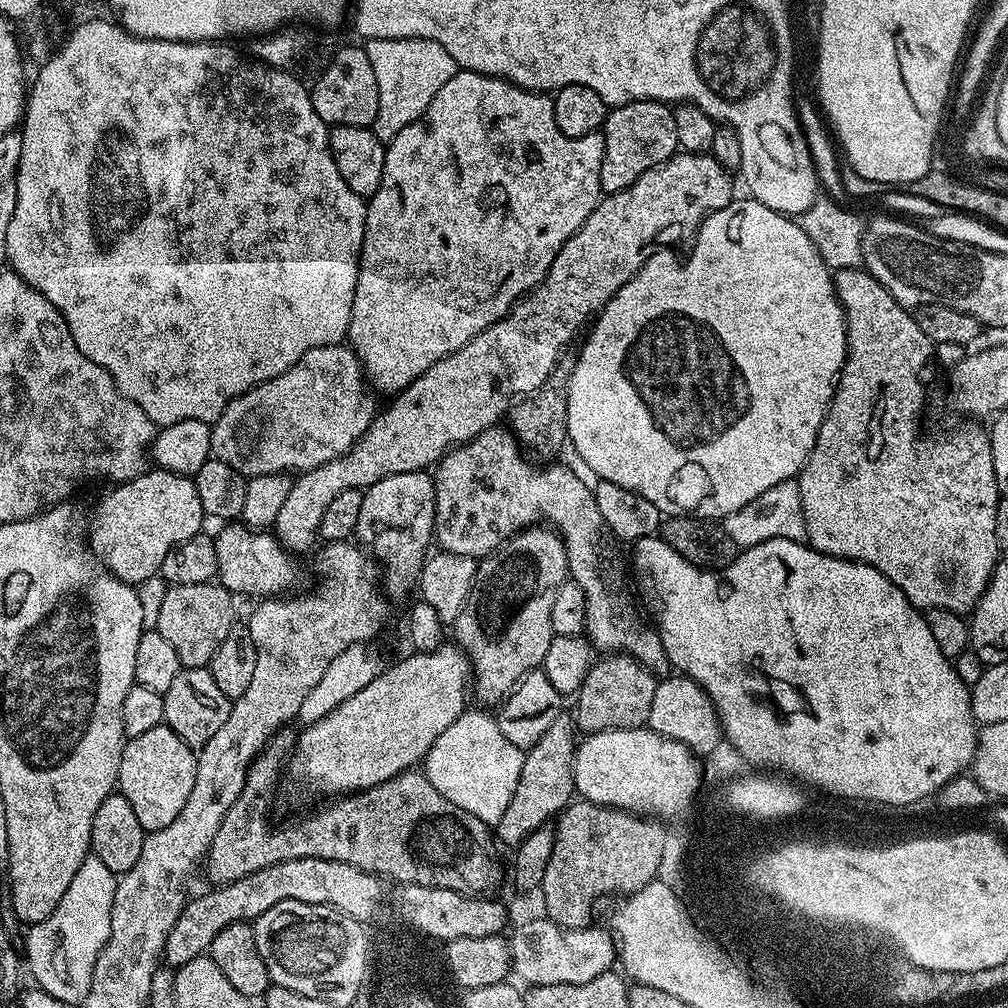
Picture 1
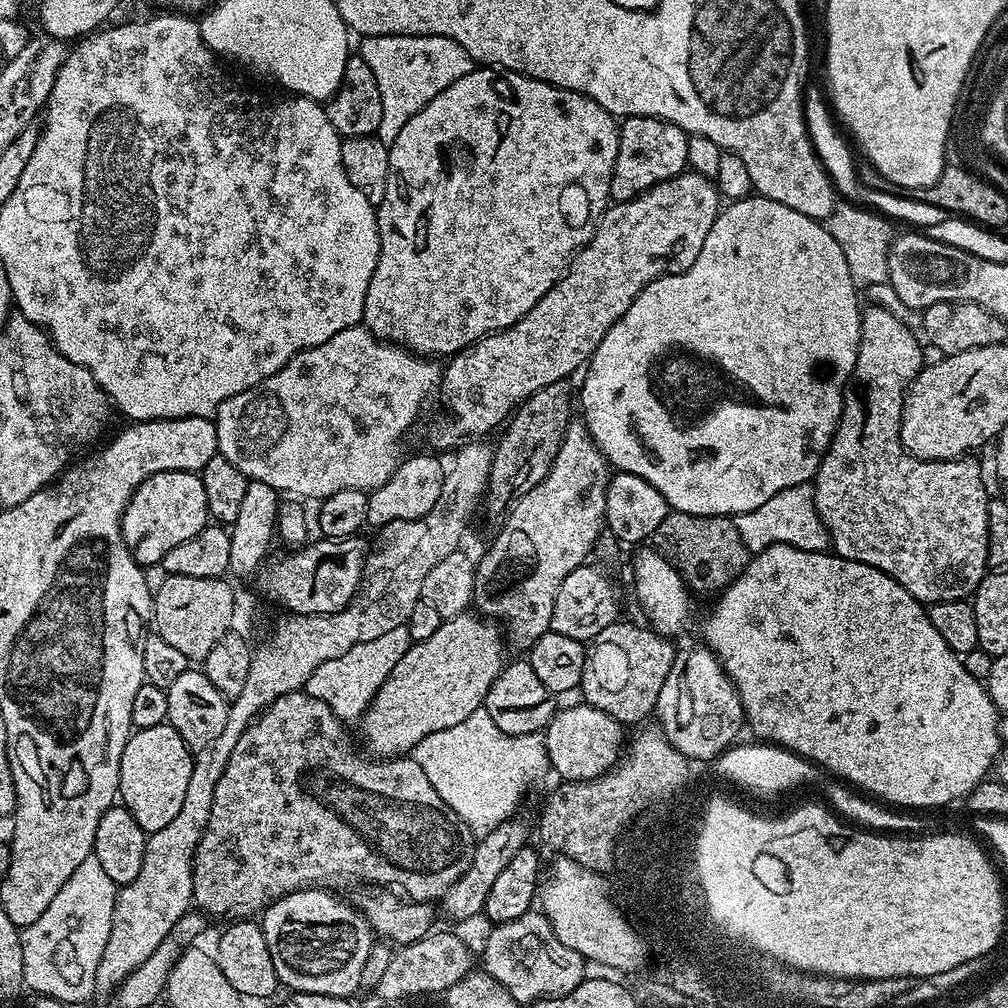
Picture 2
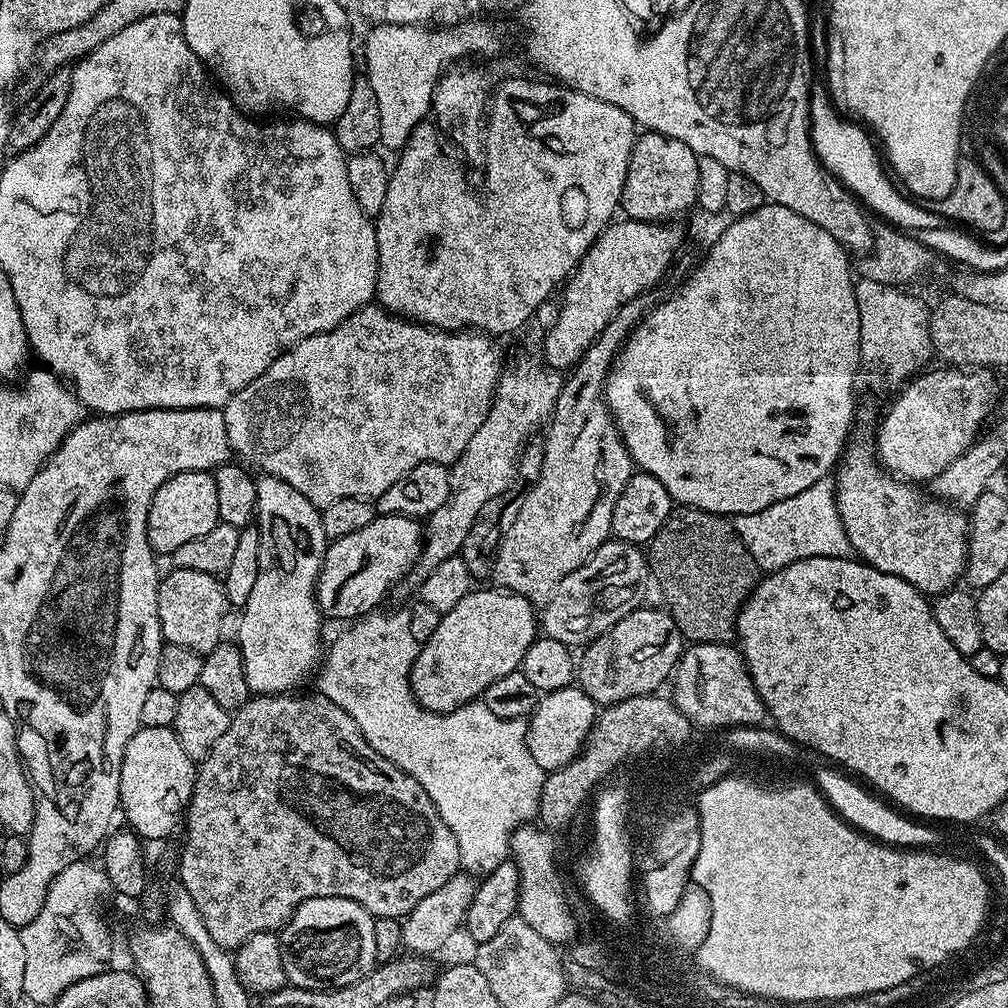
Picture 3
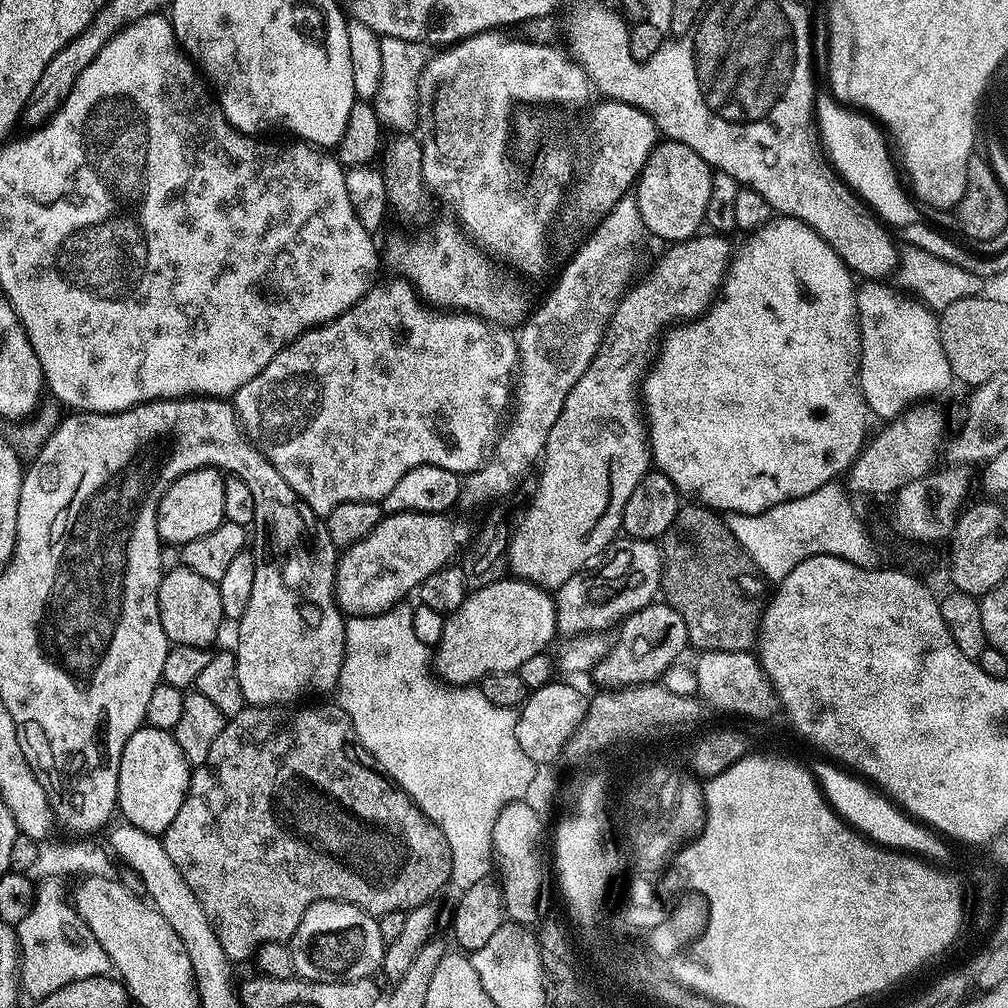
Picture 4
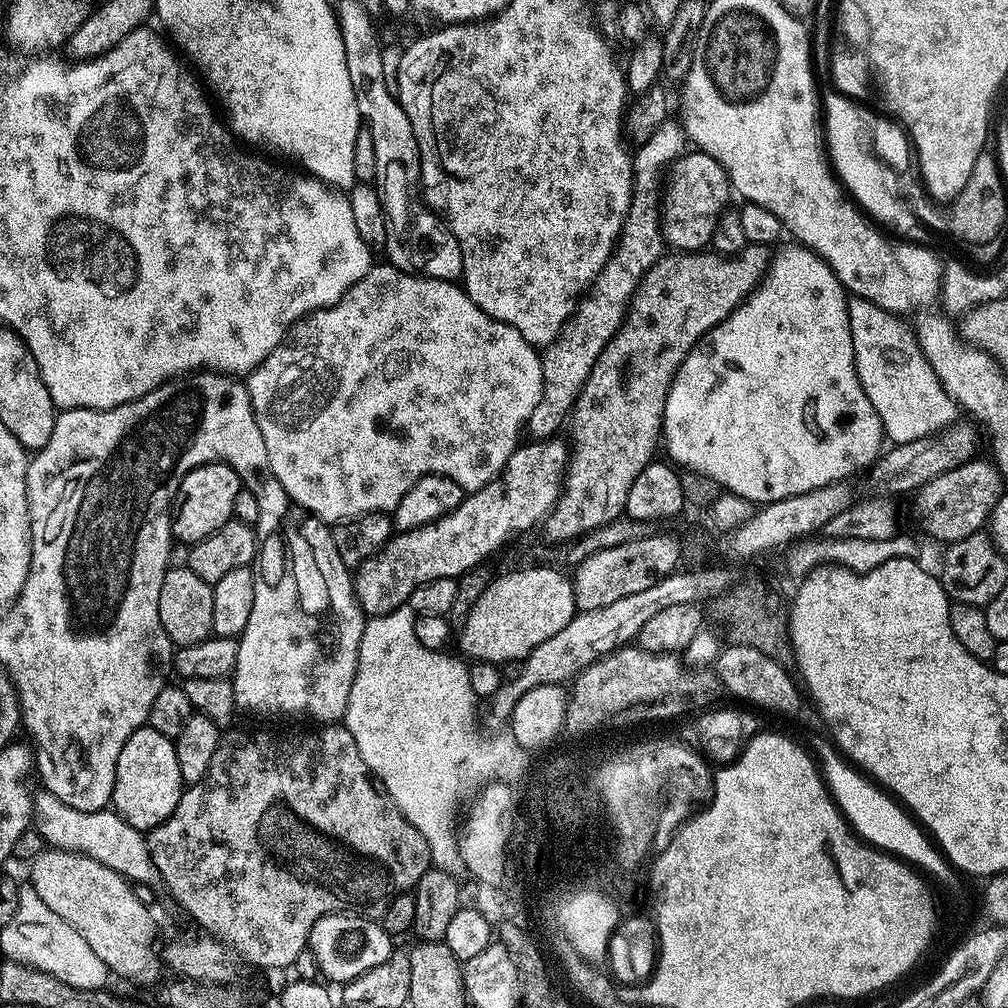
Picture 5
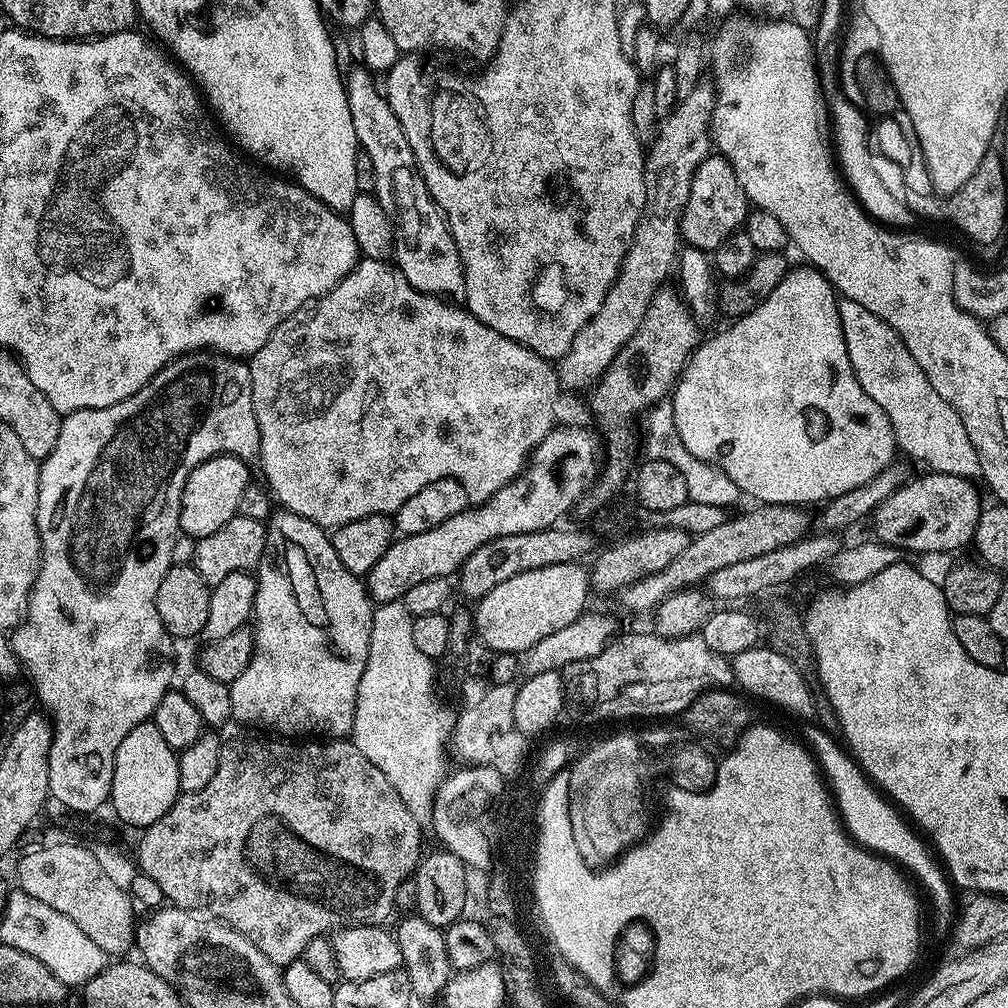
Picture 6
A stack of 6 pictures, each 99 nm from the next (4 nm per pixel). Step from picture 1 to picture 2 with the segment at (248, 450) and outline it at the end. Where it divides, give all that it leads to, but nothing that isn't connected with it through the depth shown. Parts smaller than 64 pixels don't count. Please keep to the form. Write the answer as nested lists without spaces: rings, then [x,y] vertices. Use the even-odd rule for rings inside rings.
[[[363,326],[347,328],[342,330],[342,334],[334,334],[334,338],[330,338],[330,342],[322,342],[322,346],[307,348],[296,353],[296,357],[286,366],[282,366],[280,372],[258,382],[258,386],[254,386],[250,390],[242,390],[238,394],[226,398],[226,402],[222,402],[222,406],[216,411],[214,417],[216,447],[219,455],[234,462],[234,466],[238,466],[238,470],[242,470],[242,474],[247,476],[249,481],[262,482],[266,486],[275,488],[281,494],[293,492],[296,496],[309,496],[313,502],[319,502],[325,500],[330,494],[338,494],[338,490],[347,488],[368,492],[385,484],[394,474],[396,467],[400,465],[402,459],[400,439],[411,430],[412,423],[419,418],[420,407],[427,402],[428,395],[431,392],[433,395],[437,391],[441,371],[439,363],[418,356],[415,352],[401,348],[398,344],[389,344],[387,340],[380,340]]]

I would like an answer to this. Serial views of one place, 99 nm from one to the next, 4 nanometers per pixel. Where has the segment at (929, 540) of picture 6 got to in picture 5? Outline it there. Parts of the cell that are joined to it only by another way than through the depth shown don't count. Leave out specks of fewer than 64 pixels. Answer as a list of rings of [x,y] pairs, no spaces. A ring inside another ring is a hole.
[[[973,458],[954,470],[946,470],[919,489],[920,516],[929,534],[936,540],[944,540],[945,545],[981,531],[989,523],[994,506],[1005,495],[1006,480],[999,468],[991,459],[980,459]]]

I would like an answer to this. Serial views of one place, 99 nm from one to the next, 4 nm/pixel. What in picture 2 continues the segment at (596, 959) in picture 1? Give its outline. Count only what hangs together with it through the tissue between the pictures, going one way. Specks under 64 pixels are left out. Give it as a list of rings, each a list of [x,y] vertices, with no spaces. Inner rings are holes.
[[[530,910],[508,923],[495,925],[491,930],[482,954],[483,969],[506,986],[521,1004],[532,1004],[549,996],[564,996],[584,980],[584,956],[557,938],[541,911]]]

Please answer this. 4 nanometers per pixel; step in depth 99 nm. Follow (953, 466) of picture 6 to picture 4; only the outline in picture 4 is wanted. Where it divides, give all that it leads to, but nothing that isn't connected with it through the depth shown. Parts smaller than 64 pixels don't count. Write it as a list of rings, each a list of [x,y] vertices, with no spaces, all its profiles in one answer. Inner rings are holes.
[[[864,282],[861,285],[861,288],[859,285],[855,289],[860,323],[860,389],[868,403],[869,413],[873,417],[881,416],[881,421],[891,422],[903,416],[913,406],[924,402],[920,400],[942,395],[954,384],[954,377],[950,362],[946,362],[946,350],[942,350],[942,334],[937,313],[911,295],[895,287],[887,288],[887,283]]]

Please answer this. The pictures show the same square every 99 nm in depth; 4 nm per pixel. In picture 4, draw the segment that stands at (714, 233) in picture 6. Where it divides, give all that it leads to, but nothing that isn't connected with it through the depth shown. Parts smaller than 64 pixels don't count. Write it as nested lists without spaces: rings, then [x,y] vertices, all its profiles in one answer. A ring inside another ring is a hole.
[[[661,139],[646,158],[634,185],[634,195],[642,222],[663,242],[688,240],[701,231],[706,214],[706,202],[710,202],[710,186],[713,169],[690,146],[677,140]]]

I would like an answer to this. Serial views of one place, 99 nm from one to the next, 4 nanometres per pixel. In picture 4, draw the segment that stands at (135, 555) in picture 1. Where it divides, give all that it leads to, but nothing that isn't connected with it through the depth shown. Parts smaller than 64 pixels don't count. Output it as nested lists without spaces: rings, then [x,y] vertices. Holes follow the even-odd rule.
[[[199,468],[193,472],[182,474],[166,490],[162,502],[158,506],[158,534],[165,545],[174,544],[183,546],[186,542],[194,542],[194,538],[202,538],[202,534],[210,534],[210,530],[218,530],[220,524],[225,523],[226,510],[226,476],[219,468]]]

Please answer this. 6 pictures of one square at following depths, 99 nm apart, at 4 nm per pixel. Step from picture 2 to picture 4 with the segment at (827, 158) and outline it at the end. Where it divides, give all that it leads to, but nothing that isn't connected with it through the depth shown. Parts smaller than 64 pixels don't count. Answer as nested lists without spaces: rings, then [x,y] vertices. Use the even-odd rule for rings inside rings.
[[[817,93],[814,98],[814,118],[818,138],[819,141],[820,138],[822,140],[821,147],[835,173],[887,225],[899,228],[919,221],[919,207],[910,196],[909,198],[906,196],[900,186],[883,129],[867,113],[852,106],[847,107],[828,94]]]

